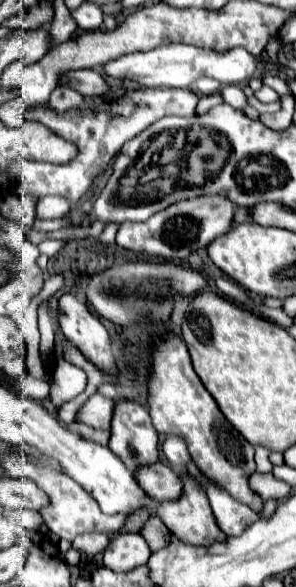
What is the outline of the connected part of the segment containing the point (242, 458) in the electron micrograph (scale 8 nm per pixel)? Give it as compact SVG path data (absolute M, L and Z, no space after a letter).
M167 335L157 343L157 349L153 353L153 375L149 379L149 413L157 433L185 437L189 455L205 477L217 481L235 499L243 501L251 509L263 507L261 497L249 489L249 477L255 471L255 447L243 439L241 433L219 411L215 399L207 393L201 379L193 371L189 351L179 337Z

